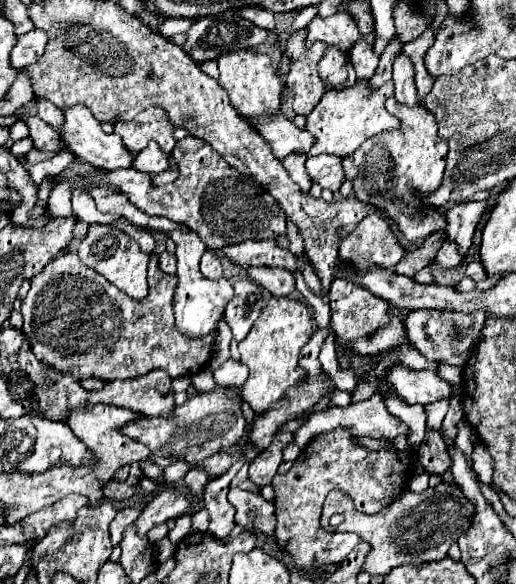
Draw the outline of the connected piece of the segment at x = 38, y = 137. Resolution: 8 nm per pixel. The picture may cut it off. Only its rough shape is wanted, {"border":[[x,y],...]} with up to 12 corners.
{"border":[[39,116],[25,122],[35,148],[41,152],[59,150],[59,132],[43,124]]}

